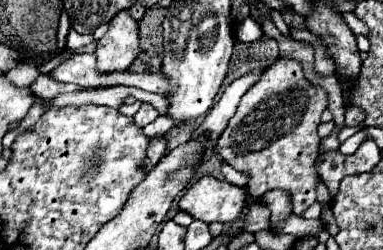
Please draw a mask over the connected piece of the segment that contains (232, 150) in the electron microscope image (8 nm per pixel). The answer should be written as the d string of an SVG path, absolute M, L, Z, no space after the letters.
M279 58L261 74L261 78L241 98L235 116L229 120L225 132L217 140L217 154L235 170L249 176L247 192L253 198L259 200L265 192L275 188L285 190L289 192L293 214L303 216L303 212L315 202L315 182L317 182L315 160L319 156L319 142L321 142L317 126L319 126L319 116L325 108L327 108L327 92L323 88L311 86L311 82L303 76L303 68L299 62Z

